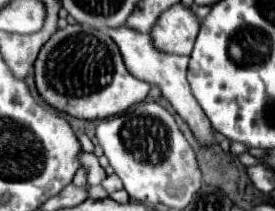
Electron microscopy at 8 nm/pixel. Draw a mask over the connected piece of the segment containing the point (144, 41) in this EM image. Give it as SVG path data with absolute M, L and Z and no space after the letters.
M121 25L117 29L109 29L109 37L117 43L117 47L121 49L121 55L123 55L123 61L125 61L125 67L133 73L133 77L137 79L143 79L151 85L157 85L163 93L163 97L173 105L173 109L187 121L187 125L191 127L191 131L195 133L195 137L199 139L199 143L207 145L207 143L213 143L213 129L211 129L211 123L207 121L207 115L203 113L203 109L199 107L197 99L193 97L191 89L189 89L189 83L185 79L187 75L187 63L189 63L189 57L183 57L183 55L171 55L171 53L163 53L159 51L155 45L153 45L153 39L149 33L139 33L137 29L131 29L129 25Z

